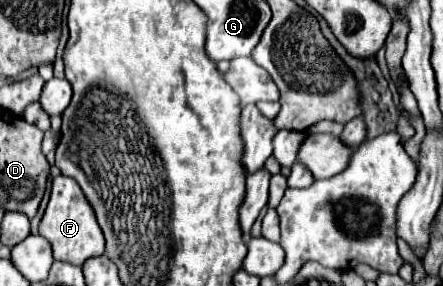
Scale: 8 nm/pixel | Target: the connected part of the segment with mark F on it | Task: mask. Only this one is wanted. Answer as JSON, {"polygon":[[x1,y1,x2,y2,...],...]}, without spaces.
{"polygon":[[56,176,52,180,50,202,40,222,40,234,52,244,54,260,82,266,88,258,104,254,104,236,102,230,98,230,94,212,90,210,90,204,86,202,86,196,78,188,78,184,68,176]]}

